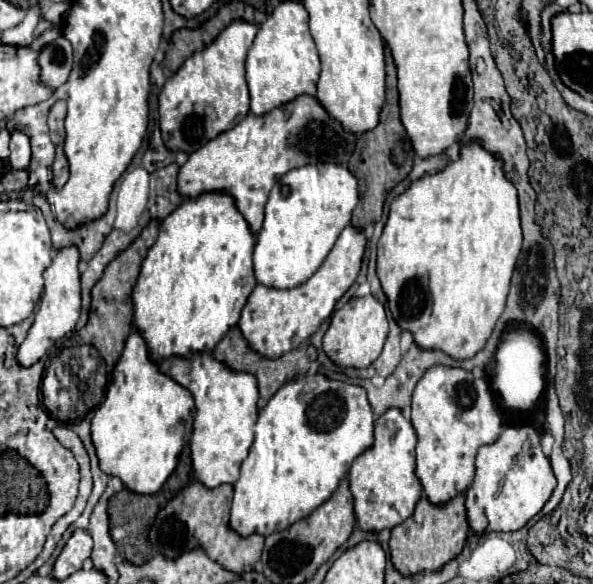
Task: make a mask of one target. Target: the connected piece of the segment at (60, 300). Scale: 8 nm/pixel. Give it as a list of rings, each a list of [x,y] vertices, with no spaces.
[[[74,246],[58,250],[52,264],[46,268],[44,278],[46,278],[46,288],[40,300],[40,310],[36,312],[34,324],[28,330],[26,340],[20,344],[18,354],[16,354],[16,362],[24,368],[36,364],[46,352],[48,348],[62,338],[66,332],[70,332],[80,316],[80,272],[78,272],[78,250]]]

